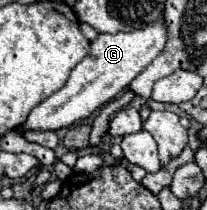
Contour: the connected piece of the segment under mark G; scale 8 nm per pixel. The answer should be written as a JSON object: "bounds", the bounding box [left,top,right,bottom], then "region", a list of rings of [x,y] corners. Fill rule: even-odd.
{"bounds":[22,20,166,130],"region":[[[158,20],[156,24],[146,26],[142,30],[98,34],[98,38],[90,42],[92,46],[90,54],[74,66],[64,88],[60,88],[50,98],[46,98],[40,106],[36,106],[22,128],[24,130],[26,128],[28,130],[58,130],[58,128],[68,128],[88,118],[96,108],[114,100],[120,90],[128,88],[132,78],[140,74],[140,70],[144,70],[160,54],[160,50],[164,48],[164,42],[166,42],[164,20]]]}

